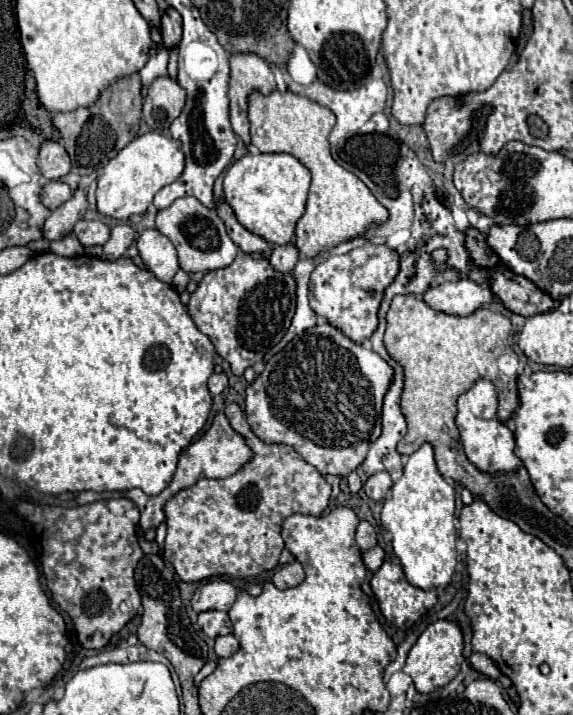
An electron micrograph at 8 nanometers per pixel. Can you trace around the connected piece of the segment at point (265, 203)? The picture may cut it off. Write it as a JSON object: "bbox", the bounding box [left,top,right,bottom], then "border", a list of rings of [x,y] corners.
{"bbox":[224,153,310,245],"border":[[[248,153],[228,167],[224,175],[224,201],[248,231],[274,245],[286,245],[294,235],[296,221],[304,215],[308,187],[310,171],[296,157],[286,153]]]}

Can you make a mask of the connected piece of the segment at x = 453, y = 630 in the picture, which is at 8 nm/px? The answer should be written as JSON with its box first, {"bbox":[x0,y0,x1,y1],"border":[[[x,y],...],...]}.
{"bbox":[402,619,464,693],"border":[[[446,619],[434,621],[432,625],[426,627],[426,631],[418,637],[414,647],[410,649],[402,671],[412,677],[418,693],[432,693],[434,689],[448,685],[456,677],[456,673],[460,671],[460,665],[464,661],[462,649],[464,649],[464,641],[462,641],[460,627],[452,621],[446,621]]]}

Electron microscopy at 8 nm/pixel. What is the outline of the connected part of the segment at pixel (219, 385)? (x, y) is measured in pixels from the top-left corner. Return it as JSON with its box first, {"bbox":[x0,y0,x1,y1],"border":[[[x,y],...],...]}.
{"bbox":[208,371,228,395],"border":[[[222,371],[222,373],[214,373],[214,375],[210,377],[210,381],[208,381],[208,387],[210,387],[210,393],[212,393],[212,395],[222,393],[222,391],[228,387],[228,377],[226,377],[226,373],[224,373],[224,371]]]}

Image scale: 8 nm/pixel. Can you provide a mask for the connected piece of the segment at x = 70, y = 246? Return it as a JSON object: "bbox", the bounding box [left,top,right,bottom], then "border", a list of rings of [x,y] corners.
{"bbox":[50,235,84,257],"border":[[[66,235],[64,239],[58,239],[58,241],[52,241],[50,243],[50,251],[60,255],[60,257],[78,257],[84,253],[80,241],[74,237],[74,235]]]}

